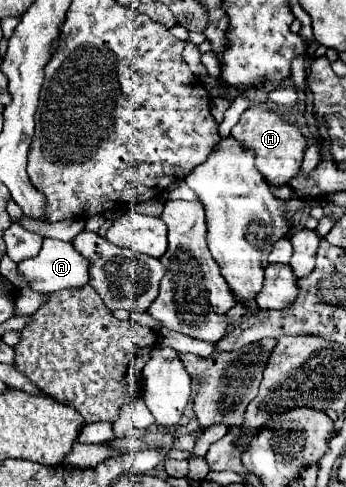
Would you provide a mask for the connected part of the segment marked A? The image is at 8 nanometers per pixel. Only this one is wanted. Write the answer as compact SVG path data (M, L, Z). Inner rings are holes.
M43 238L43 246L37 256L17 262L17 274L21 274L33 290L43 292L43 294L57 292L63 288L85 286L87 276L89 276L87 270L89 270L89 262L73 248L71 242L61 242L61 240L51 240L51 238Z

